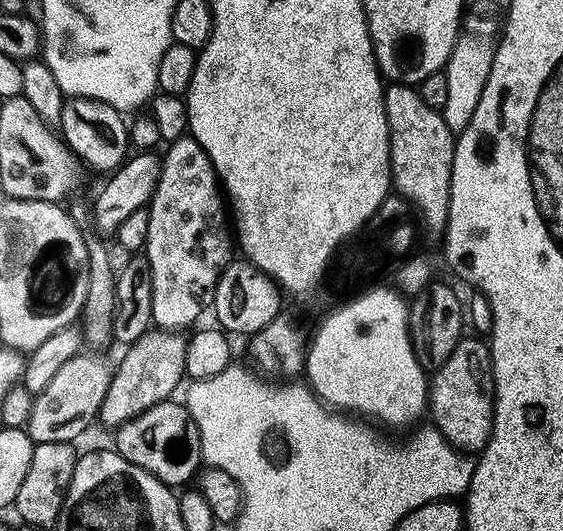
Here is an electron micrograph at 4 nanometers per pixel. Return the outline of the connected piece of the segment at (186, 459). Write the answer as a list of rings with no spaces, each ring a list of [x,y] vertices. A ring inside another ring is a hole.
[[[175,402],[158,403],[153,405],[153,409],[145,409],[145,413],[122,423],[114,432],[113,447],[121,457],[125,457],[125,461],[155,475],[168,487],[179,489],[187,485],[182,483],[196,478],[203,463],[203,450],[193,417],[182,402]]]

